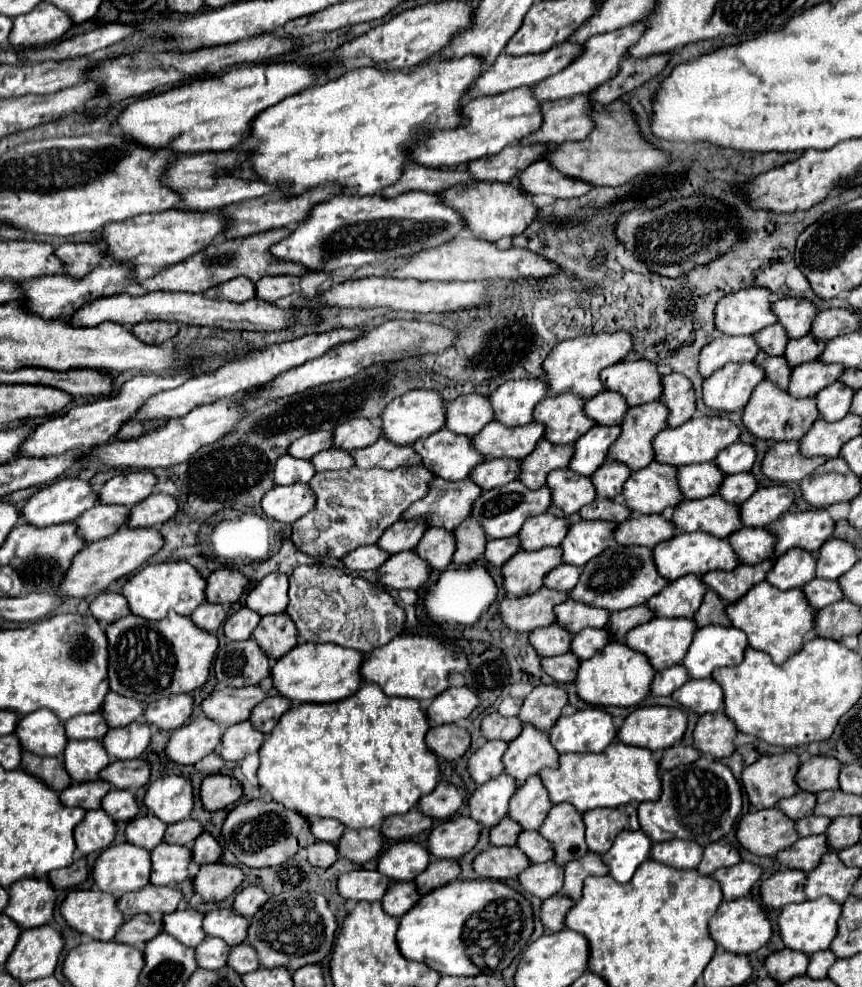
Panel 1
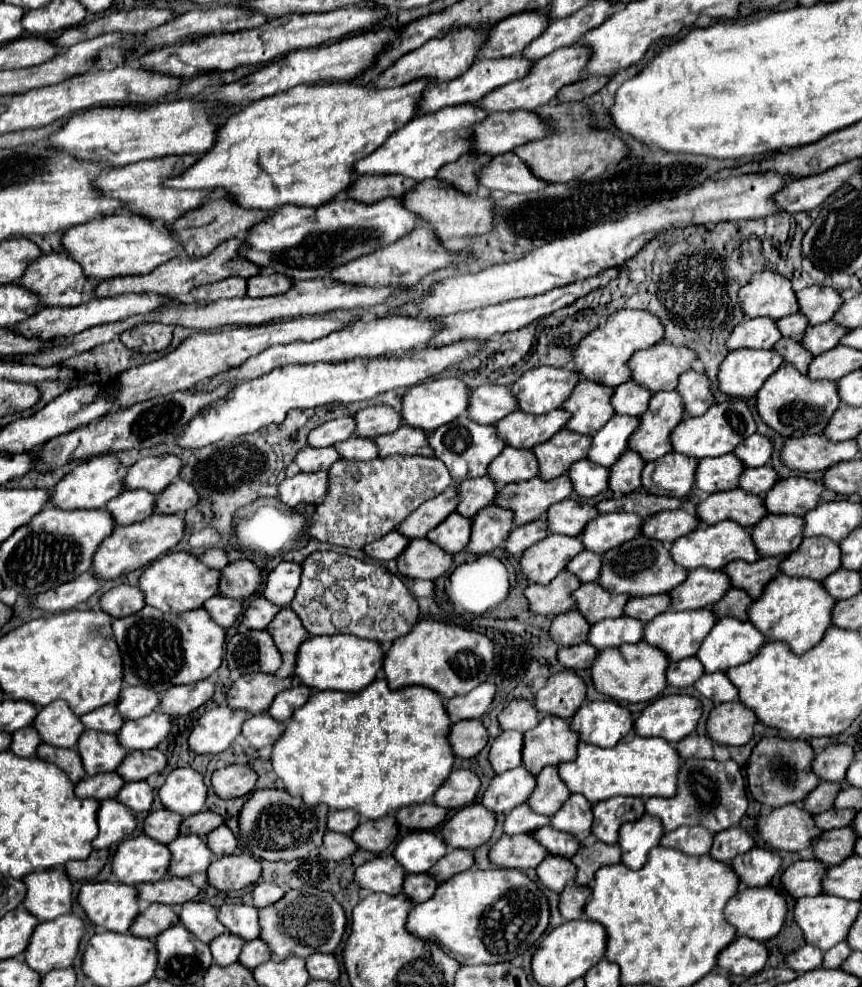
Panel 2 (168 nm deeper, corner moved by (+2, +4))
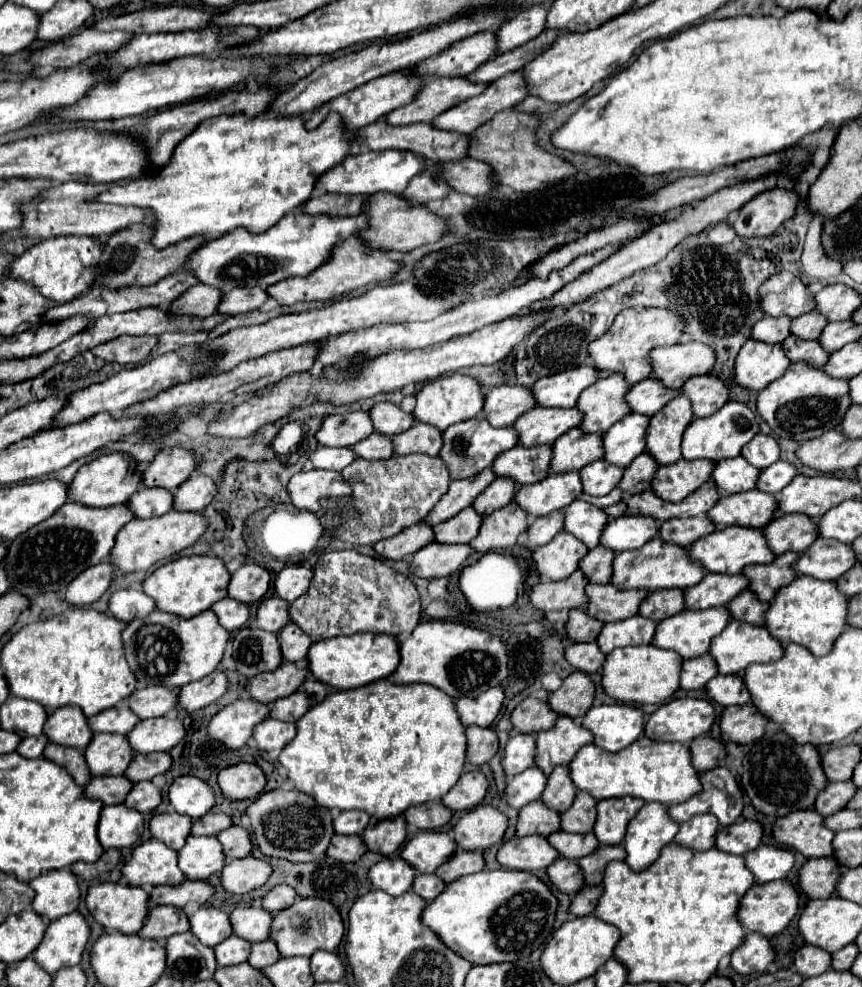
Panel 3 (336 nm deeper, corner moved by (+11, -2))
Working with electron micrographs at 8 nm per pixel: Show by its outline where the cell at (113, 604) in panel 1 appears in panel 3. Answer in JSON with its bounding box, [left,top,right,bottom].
[110,588,156,622]

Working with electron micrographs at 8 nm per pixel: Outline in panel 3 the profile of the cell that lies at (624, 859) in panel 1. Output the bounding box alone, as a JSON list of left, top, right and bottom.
[624,802,678,870]

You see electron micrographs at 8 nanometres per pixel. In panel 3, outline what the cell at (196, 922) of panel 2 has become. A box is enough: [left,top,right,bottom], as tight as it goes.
[190,906,234,946]

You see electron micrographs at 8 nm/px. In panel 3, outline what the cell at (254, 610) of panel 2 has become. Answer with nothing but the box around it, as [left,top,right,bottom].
[256,596,290,634]

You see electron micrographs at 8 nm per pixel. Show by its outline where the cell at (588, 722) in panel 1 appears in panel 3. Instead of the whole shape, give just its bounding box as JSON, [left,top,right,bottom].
[582,704,644,752]

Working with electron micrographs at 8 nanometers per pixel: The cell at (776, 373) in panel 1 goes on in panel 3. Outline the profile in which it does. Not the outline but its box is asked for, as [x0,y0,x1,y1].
[784,338,830,368]

